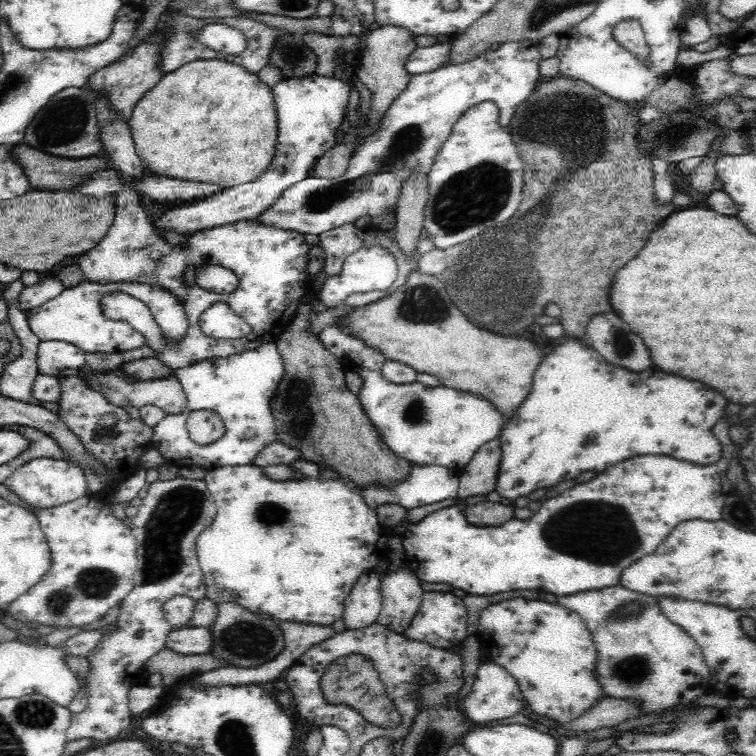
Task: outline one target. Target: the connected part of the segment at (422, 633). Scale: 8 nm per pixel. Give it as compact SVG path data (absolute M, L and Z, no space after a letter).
M424 592L422 606L402 636L408 640L418 640L422 644L430 644L432 648L442 648L442 650L452 652L452 648L464 644L464 640L468 638L464 600L456 598L452 592Z

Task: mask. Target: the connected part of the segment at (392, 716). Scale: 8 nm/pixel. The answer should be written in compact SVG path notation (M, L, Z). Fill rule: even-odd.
M348 654L340 660L330 662L320 684L322 684L322 692L324 692L326 702L346 704L346 706L354 708L366 722L370 722L382 730L398 728L402 724L402 718L396 712L396 706L388 698L388 692L386 692L382 680L378 678L378 672L374 670L372 662L360 654Z

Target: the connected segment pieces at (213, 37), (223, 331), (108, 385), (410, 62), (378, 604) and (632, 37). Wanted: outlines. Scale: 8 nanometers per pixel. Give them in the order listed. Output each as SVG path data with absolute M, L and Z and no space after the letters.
M208 24L198 32L198 40L222 54L242 54L246 50L246 38L240 30L226 24Z
M210 304L200 316L200 328L208 338L226 338L226 340L236 340L244 338L250 334L250 326L236 316L228 304Z
M108 370L108 372L98 372L98 374L92 374L88 378L88 386L96 392L102 392L108 402L120 406L120 408L126 408L128 404L134 406L134 408L142 408L142 406L158 406L160 410L166 412L166 416L176 416L180 412L186 410L188 406L188 398L186 398L186 392L184 388L180 386L180 380L176 380L176 376L172 378L166 378L166 380L148 380L148 382L136 382L136 384L130 384L126 382L126 376L120 372L120 370Z
M434 44L428 48L416 48L408 60L404 62L410 76L420 76L426 72L434 72L442 68L448 62L450 56L450 44Z
M376 572L362 574L346 600L346 630L362 630L378 624L382 608L382 576Z
M622 20L622 22L618 22L616 28L614 28L614 40L616 40L616 44L630 50L644 66L652 66L652 64L648 64L650 48L646 44L646 36L644 36L642 24L638 20Z

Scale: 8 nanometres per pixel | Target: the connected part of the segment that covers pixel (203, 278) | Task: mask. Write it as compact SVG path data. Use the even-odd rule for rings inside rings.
M206 264L206 266L196 268L196 284L202 290L210 290L214 294L228 296L230 292L234 292L240 286L240 280L232 270L224 266Z

